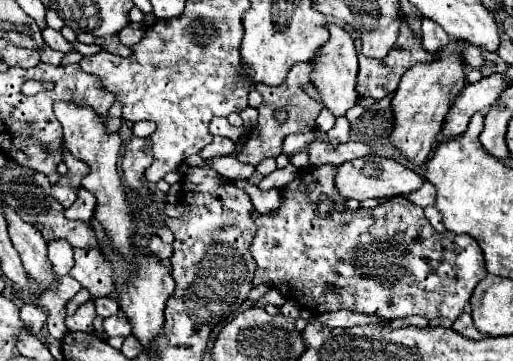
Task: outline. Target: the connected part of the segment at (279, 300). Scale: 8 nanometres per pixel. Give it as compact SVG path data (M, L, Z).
M269 289L259 301L255 301L255 307L265 307L265 305L277 305L277 307L281 307L283 303L285 303L285 299L283 299L283 295L279 293L279 291L275 291L275 289Z

